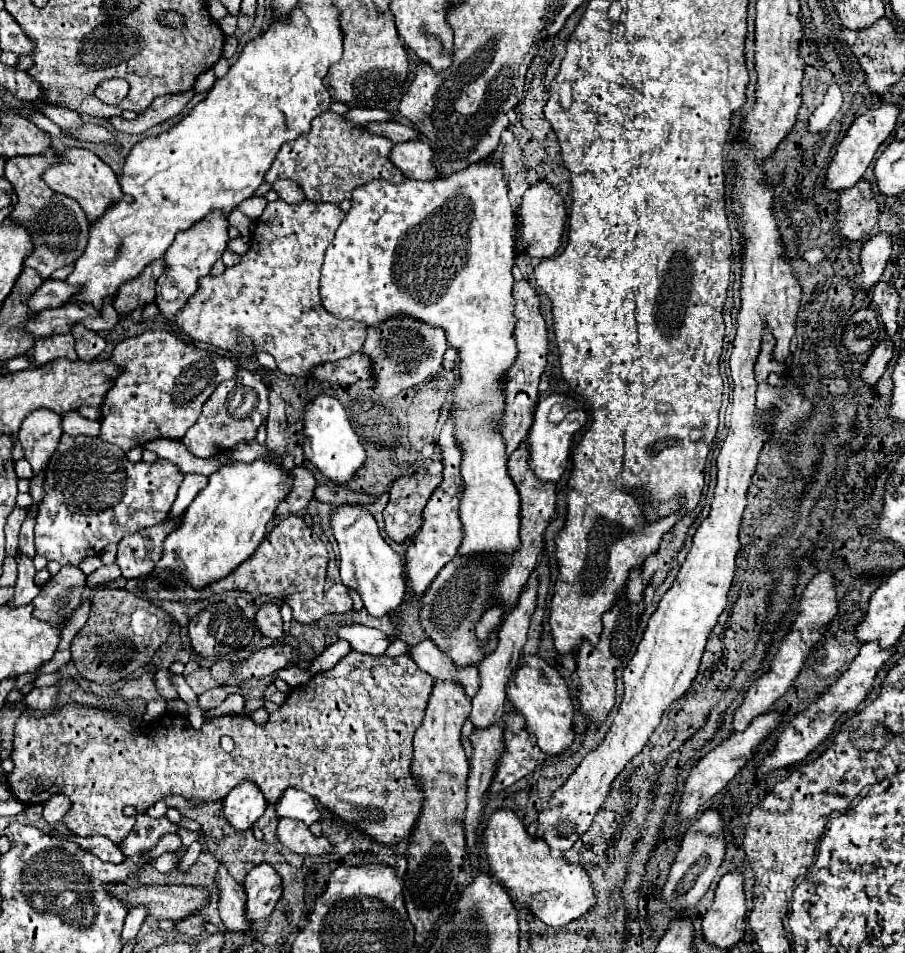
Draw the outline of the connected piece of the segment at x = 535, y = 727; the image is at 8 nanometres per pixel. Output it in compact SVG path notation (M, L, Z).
M522 656L520 666L510 678L508 700L528 720L528 730L536 736L540 750L548 756L560 756L574 742L574 704L566 680L556 668L546 664L540 656Z

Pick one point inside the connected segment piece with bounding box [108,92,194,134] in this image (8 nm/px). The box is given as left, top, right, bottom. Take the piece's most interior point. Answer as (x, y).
(165, 107)

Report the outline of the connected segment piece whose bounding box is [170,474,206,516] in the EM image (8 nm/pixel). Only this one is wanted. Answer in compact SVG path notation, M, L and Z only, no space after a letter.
M186 474L184 476L184 482L178 490L178 498L172 506L172 512L170 516L176 516L176 514L182 514L186 510L186 506L190 506L190 502L196 498L196 494L206 486L206 476L200 476L200 474Z

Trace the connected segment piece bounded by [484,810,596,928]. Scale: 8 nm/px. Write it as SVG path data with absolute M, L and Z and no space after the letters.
M498 810L490 816L484 830L484 852L488 854L494 876L546 926L562 928L568 922L582 918L596 906L588 872L578 864L554 858L548 844L532 838L512 810Z

